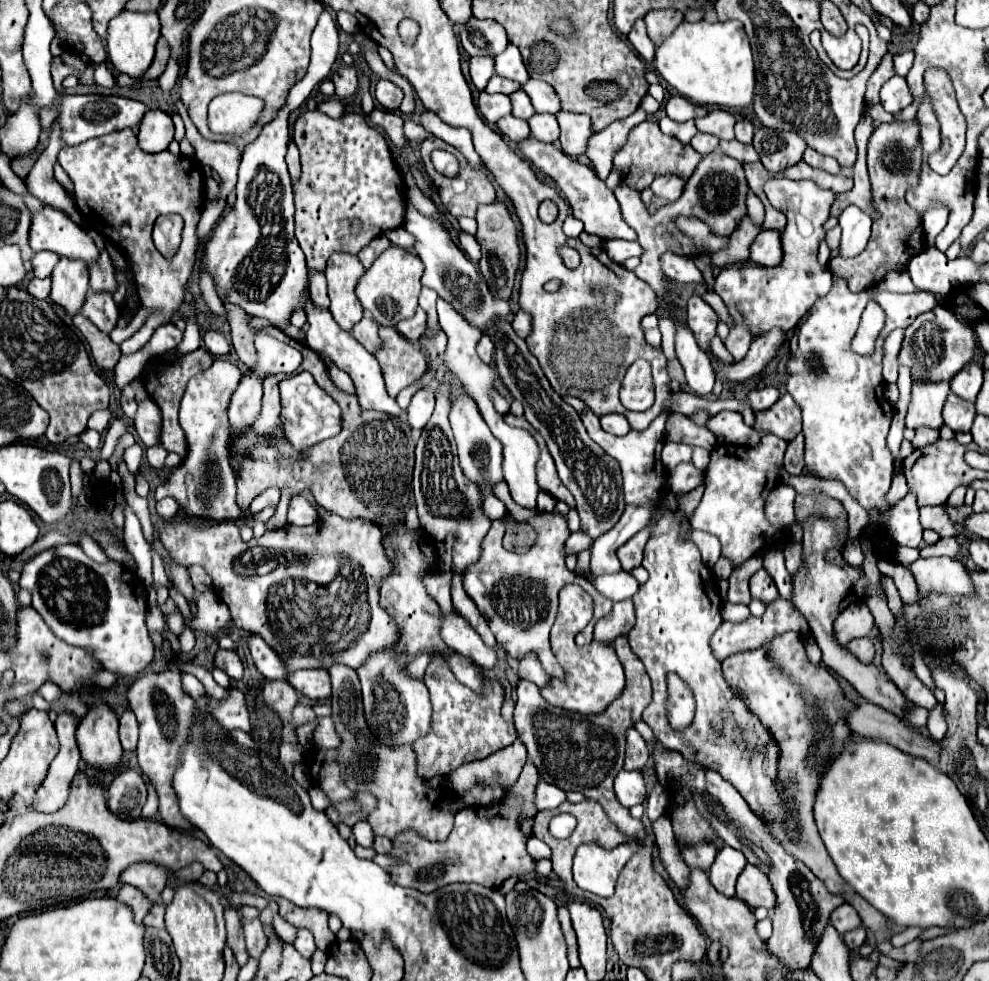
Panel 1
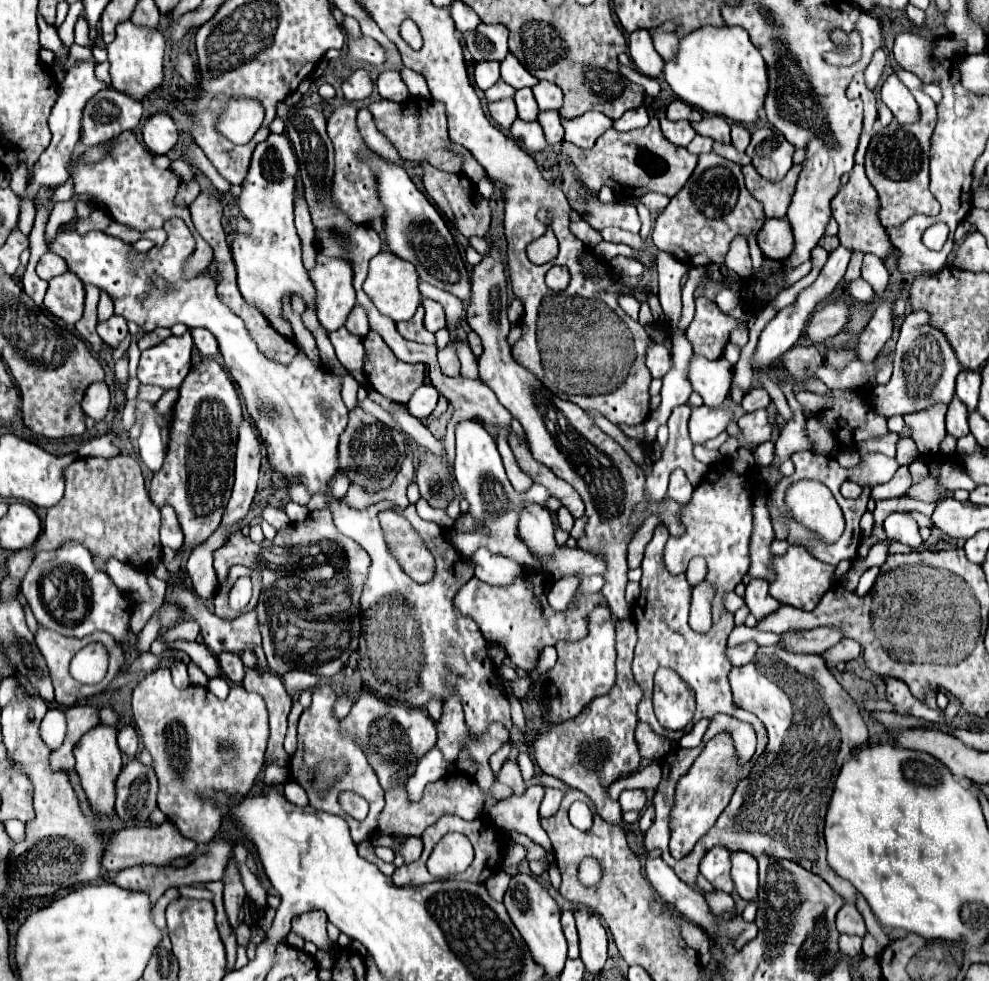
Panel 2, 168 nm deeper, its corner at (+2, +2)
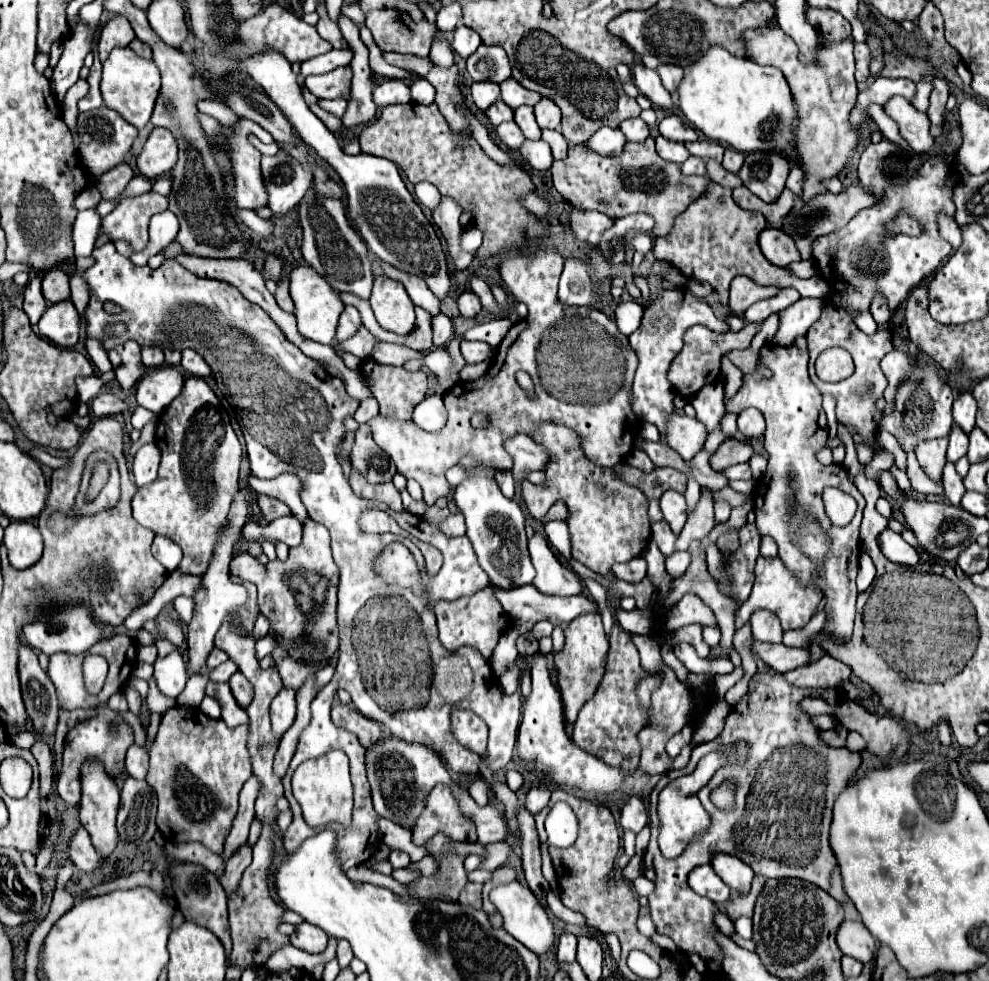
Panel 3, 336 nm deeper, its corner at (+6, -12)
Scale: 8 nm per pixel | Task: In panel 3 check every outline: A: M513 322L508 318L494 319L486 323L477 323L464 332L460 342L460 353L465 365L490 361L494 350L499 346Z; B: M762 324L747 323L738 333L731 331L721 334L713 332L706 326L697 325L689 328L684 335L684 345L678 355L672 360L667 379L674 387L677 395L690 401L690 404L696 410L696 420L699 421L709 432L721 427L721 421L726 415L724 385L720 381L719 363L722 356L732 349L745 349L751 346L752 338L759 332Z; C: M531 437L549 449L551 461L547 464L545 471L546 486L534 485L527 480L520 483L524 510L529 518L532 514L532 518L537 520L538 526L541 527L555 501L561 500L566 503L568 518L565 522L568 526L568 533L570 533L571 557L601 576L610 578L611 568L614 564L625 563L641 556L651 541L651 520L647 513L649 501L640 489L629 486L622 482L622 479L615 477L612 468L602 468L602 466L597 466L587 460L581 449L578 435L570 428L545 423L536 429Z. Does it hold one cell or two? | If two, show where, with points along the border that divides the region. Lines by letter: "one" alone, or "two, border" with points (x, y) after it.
A: two, border (462, 339), (485, 340), (494, 349)
B: two, border (719, 380), (705, 385), (690, 401)
C: one

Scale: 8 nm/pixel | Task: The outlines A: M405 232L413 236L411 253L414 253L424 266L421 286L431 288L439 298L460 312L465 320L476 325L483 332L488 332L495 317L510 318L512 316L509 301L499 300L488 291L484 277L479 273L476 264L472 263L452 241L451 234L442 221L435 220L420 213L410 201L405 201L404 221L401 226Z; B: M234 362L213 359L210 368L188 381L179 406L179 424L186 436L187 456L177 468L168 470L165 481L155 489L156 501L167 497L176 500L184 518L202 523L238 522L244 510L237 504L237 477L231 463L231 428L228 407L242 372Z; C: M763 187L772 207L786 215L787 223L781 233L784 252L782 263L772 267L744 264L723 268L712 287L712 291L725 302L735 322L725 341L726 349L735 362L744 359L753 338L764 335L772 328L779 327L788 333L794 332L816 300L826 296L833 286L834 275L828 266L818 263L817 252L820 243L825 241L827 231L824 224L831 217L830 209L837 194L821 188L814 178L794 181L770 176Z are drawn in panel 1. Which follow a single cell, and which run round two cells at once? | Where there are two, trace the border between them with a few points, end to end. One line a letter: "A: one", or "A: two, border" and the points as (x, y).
A: one
B: one
C: one

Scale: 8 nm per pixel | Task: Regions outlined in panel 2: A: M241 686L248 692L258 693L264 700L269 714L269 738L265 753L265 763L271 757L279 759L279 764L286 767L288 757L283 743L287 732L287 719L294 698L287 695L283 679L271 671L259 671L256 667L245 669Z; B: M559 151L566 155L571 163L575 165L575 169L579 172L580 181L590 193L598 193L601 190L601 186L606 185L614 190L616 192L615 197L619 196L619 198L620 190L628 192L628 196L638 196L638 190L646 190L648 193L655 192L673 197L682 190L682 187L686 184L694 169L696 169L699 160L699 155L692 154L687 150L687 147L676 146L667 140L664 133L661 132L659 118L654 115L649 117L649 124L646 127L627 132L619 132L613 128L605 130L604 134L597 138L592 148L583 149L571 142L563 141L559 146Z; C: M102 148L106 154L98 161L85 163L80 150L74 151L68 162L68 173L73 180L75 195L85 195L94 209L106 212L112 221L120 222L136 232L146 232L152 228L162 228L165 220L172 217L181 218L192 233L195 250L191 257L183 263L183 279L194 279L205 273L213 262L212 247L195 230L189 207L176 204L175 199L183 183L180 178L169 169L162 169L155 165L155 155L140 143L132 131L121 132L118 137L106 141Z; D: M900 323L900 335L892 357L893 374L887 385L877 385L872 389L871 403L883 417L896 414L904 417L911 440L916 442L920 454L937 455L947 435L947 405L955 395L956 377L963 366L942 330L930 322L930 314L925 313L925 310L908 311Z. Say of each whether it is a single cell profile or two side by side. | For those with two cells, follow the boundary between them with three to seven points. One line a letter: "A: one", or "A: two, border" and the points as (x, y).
A: one
B: one
C: one
D: two, border (946, 405), (942, 403), (932, 404), (927, 408), (906, 413), (904, 416)

